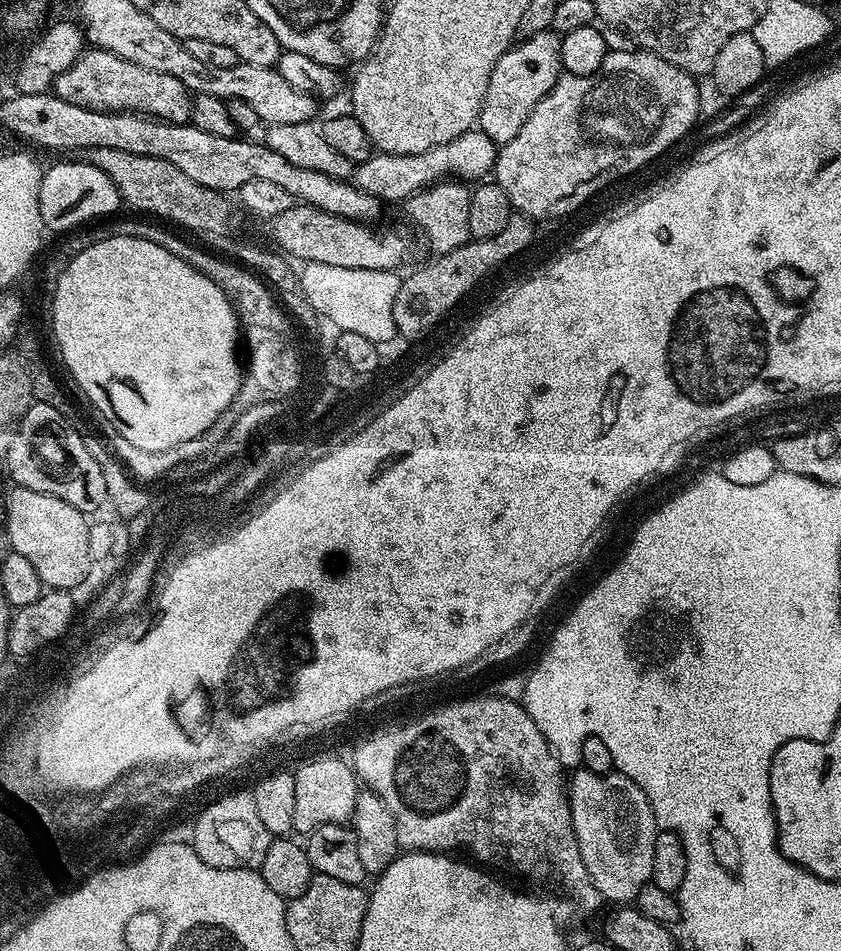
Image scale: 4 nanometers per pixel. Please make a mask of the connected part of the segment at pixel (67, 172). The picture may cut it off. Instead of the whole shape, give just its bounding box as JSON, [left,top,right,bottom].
[38,158,122,234]

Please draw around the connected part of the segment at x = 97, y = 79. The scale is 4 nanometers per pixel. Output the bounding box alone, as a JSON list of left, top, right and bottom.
[54,46,192,124]

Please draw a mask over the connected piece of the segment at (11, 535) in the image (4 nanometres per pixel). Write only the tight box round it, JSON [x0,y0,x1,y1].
[8,488,94,590]

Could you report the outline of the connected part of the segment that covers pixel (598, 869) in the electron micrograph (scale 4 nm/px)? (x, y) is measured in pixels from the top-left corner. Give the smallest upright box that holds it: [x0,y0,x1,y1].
[567,767,658,904]

